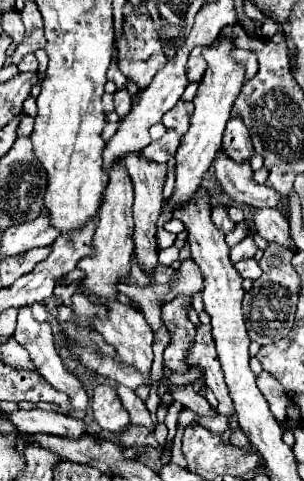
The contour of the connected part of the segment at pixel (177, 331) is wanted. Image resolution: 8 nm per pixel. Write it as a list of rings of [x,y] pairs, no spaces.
[[[181,295],[163,305],[163,323],[169,329],[171,341],[165,347],[165,369],[173,375],[185,375],[191,365],[187,363],[189,349],[195,341],[195,325],[189,321],[189,307],[193,295]]]

